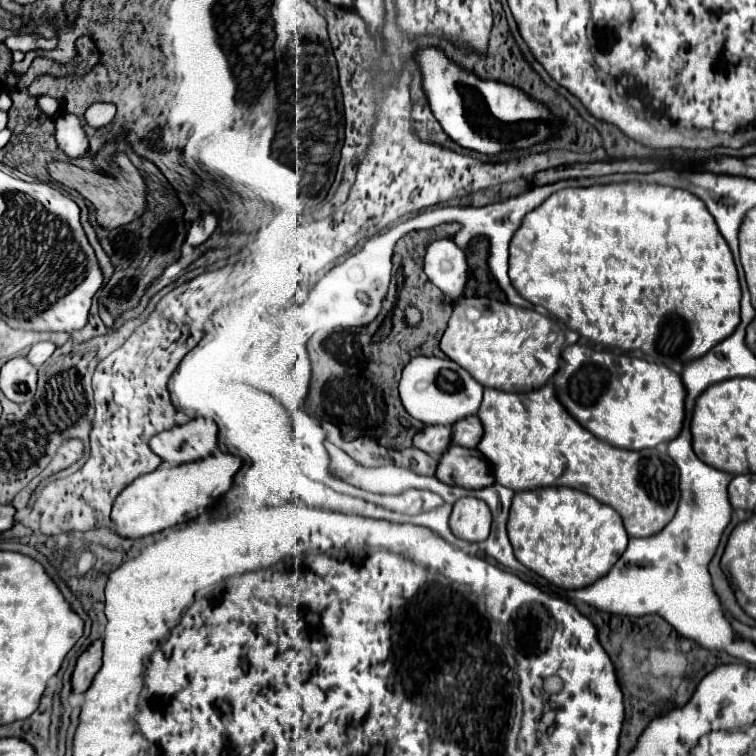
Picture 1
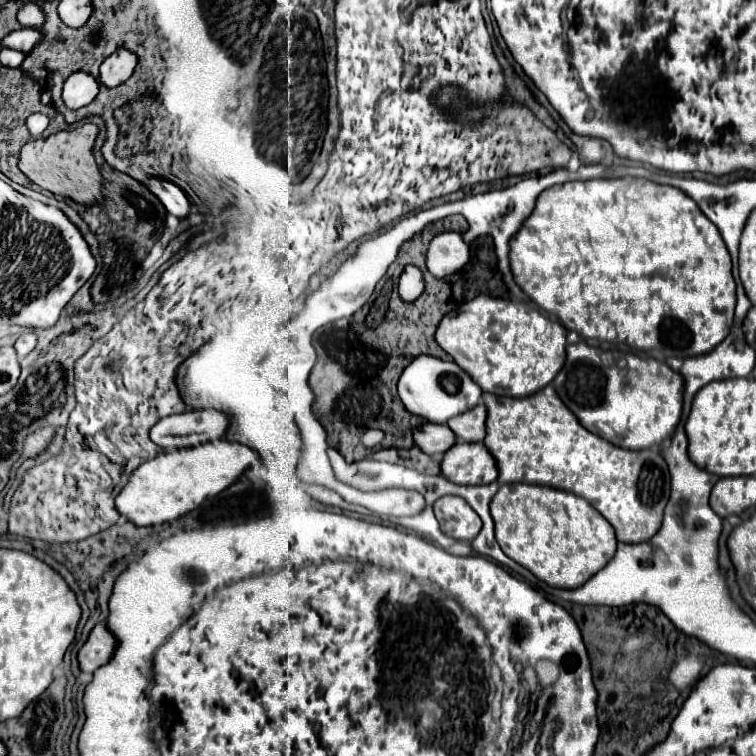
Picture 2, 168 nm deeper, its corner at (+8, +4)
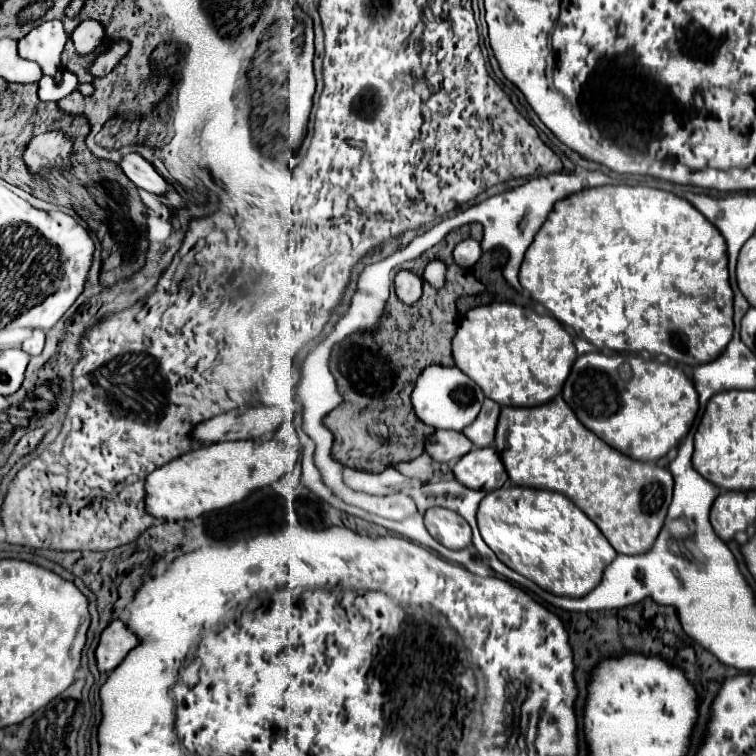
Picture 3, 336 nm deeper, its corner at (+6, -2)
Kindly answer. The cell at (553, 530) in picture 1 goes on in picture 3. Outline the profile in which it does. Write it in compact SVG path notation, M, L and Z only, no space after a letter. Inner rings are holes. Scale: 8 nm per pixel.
M506 483L490 491L478 507L478 527L502 563L554 595L584 597L600 583L604 569L618 555L602 531L568 497L546 489Z

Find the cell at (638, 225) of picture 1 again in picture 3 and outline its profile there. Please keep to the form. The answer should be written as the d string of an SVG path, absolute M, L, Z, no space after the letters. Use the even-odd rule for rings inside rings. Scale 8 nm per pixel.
M604 185L586 189L582 193L574 193L568 199L562 199L554 205L548 219L536 233L532 245L528 247L522 267L520 267L520 283L524 289L530 291L530 295L542 303L560 323L570 327L580 339L590 341L598 349L614 349L614 351L648 351L652 355L666 355L668 359L684 365L698 365L706 363L714 357L718 357L726 345L732 339L734 333L734 293L728 279L728 251L722 235L718 235L718 229L686 199L654 189L654 187L642 187L642 185Z

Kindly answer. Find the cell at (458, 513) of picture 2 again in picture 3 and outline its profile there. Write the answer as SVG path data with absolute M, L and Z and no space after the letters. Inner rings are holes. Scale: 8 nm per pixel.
M430 507L424 513L426 529L448 549L464 549L472 545L472 529L456 511L446 507Z

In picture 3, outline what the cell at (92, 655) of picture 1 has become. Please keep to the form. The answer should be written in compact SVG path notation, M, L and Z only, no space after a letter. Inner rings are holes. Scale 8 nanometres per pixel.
M120 619L112 621L102 631L100 643L96 647L96 665L100 675L104 677L108 671L116 669L134 645L138 645L138 639L126 629L126 623Z

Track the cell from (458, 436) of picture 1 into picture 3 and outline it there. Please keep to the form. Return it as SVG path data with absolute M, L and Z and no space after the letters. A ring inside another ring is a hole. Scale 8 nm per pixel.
M486 399L482 411L478 413L478 419L474 419L474 423L466 427L466 431L462 431L474 443L474 447L494 445L494 429L496 429L498 413L500 413L500 405L494 403L492 399Z

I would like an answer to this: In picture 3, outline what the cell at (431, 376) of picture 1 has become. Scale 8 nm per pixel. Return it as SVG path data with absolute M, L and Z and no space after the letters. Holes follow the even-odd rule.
M430 365L420 373L410 399L412 399L416 417L420 421L424 421L426 425L430 425L434 429L462 431L480 413L484 395L482 395L482 389L472 379L468 379L468 375L464 375L460 369Z

